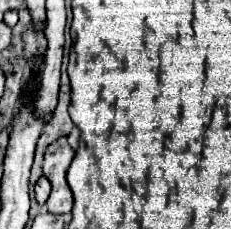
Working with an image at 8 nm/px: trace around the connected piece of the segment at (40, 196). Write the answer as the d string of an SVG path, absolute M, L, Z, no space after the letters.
M42 176L42 178L36 182L34 192L36 192L36 202L38 202L38 204L44 204L44 202L48 200L48 196L50 196L50 182Z

